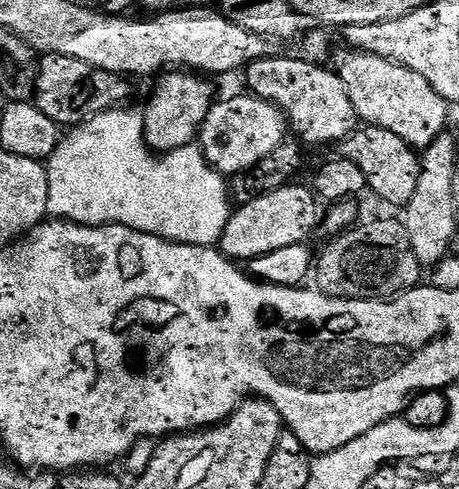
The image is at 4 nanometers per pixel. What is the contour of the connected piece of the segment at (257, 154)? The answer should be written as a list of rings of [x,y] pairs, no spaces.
[[[247,92],[242,93],[236,98],[227,98],[224,102],[219,100],[212,105],[197,139],[203,155],[207,157],[207,165],[224,176],[239,176],[251,171],[289,134],[287,119],[272,102],[266,102]]]

